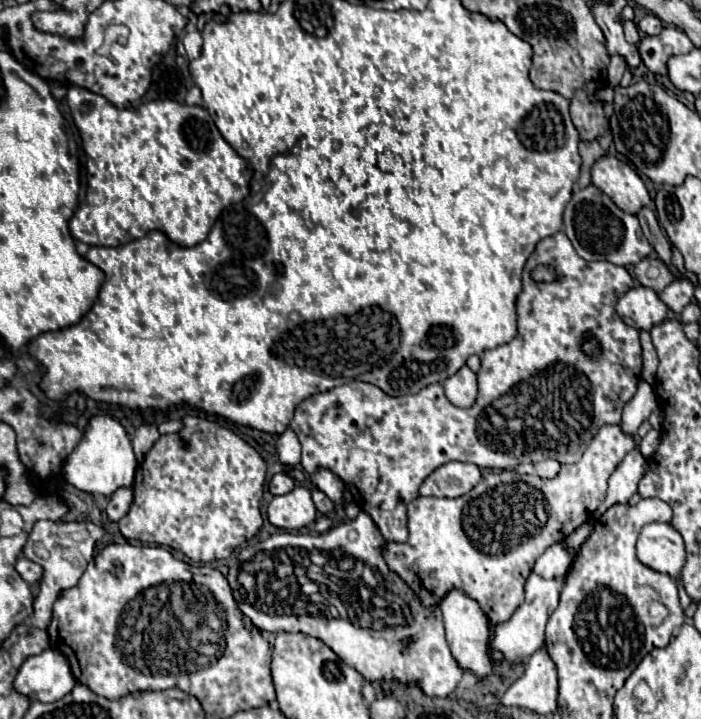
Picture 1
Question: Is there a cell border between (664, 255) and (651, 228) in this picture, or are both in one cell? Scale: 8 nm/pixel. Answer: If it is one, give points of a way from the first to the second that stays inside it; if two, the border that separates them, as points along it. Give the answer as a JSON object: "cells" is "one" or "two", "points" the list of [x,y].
{"cells":"one","points":[[662,241]]}

